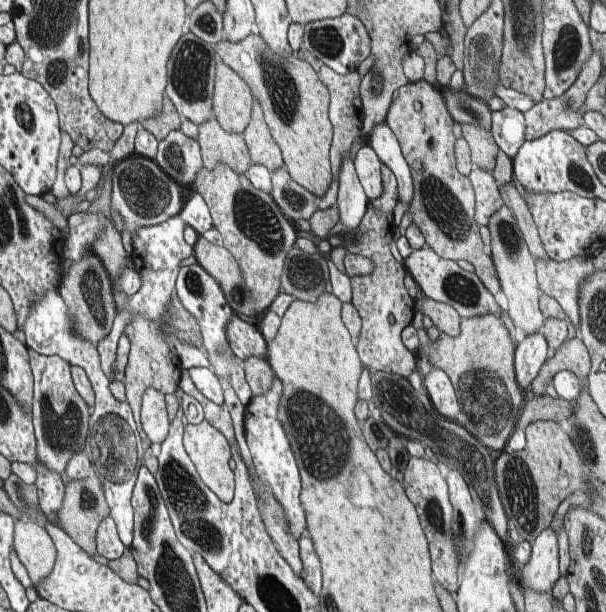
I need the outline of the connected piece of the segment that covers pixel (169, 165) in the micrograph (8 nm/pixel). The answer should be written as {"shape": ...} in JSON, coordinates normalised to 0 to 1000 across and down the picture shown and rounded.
{"shape":[[[295,211],[261,232],[254,261],[281,291],[290,292],[299,302],[318,299],[325,281],[335,275],[327,232],[302,221]]]}

